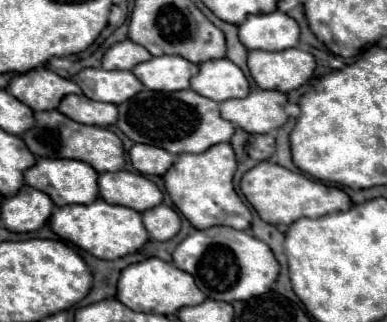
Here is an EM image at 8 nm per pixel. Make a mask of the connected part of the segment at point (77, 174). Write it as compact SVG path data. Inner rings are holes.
M37 159L37 163L25 171L27 185L47 193L57 207L67 203L81 203L81 205L93 203L99 195L97 177L99 175L91 165L75 159Z

